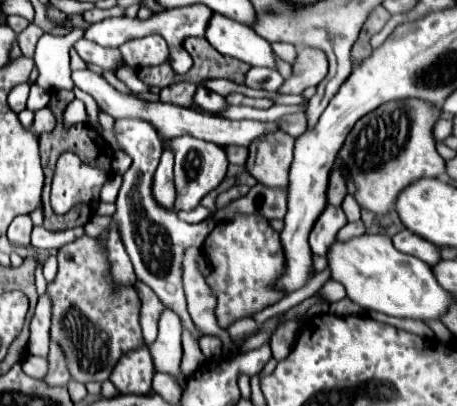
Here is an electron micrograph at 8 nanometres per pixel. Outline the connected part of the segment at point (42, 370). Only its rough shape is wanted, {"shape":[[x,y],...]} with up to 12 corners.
{"shape":[[25,356],[23,372],[31,378],[45,380],[49,372],[47,358]]}

